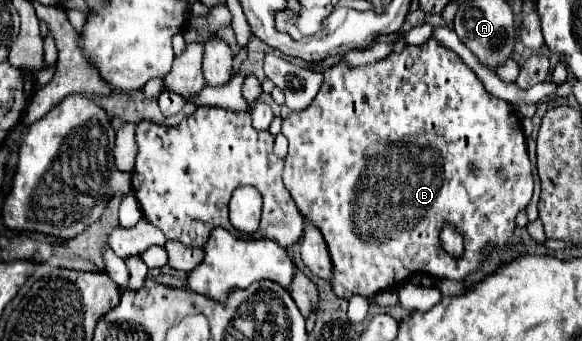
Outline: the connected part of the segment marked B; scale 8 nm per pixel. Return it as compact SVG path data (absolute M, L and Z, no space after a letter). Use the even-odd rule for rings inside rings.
M429 38L421 46L405 46L403 52L391 52L387 58L377 60L373 64L351 68L347 64L337 64L325 72L325 82L319 90L319 94L313 98L309 108L291 112L287 120L283 120L285 138L289 140L289 152L285 156L285 172L283 182L293 196L297 208L307 218L307 222L313 222L317 226L327 242L335 276L333 276L333 290L337 296L347 298L347 294L363 294L367 298L375 296L377 292L385 288L395 288L397 284L409 280L413 274L431 274L439 280L455 280L461 282L467 276L475 274L483 262L487 260L489 252L487 246L493 246L493 250L501 250L509 244L509 238L515 230L515 218L525 206L529 204L533 196L533 174L531 174L531 162L527 156L527 142L521 128L521 120L515 116L509 102L489 94L483 86L483 82L477 78L477 74L461 60L459 54L453 50L447 50L445 46L437 44L433 38ZM477 184L485 184L487 188L477 188ZM445 224L453 224L459 234L463 236L463 254L451 256L441 248L441 230Z

